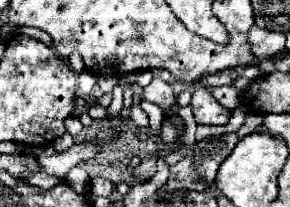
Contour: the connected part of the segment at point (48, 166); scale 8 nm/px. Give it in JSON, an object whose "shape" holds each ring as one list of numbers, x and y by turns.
{"shape":[[75,143,71,149,67,151,55,151,51,145,43,147,37,155,37,163,41,167,41,171,45,171,47,175,53,175,57,179,65,179,67,171,71,167,75,167,79,161,93,157,97,151,97,147,93,143]]}

